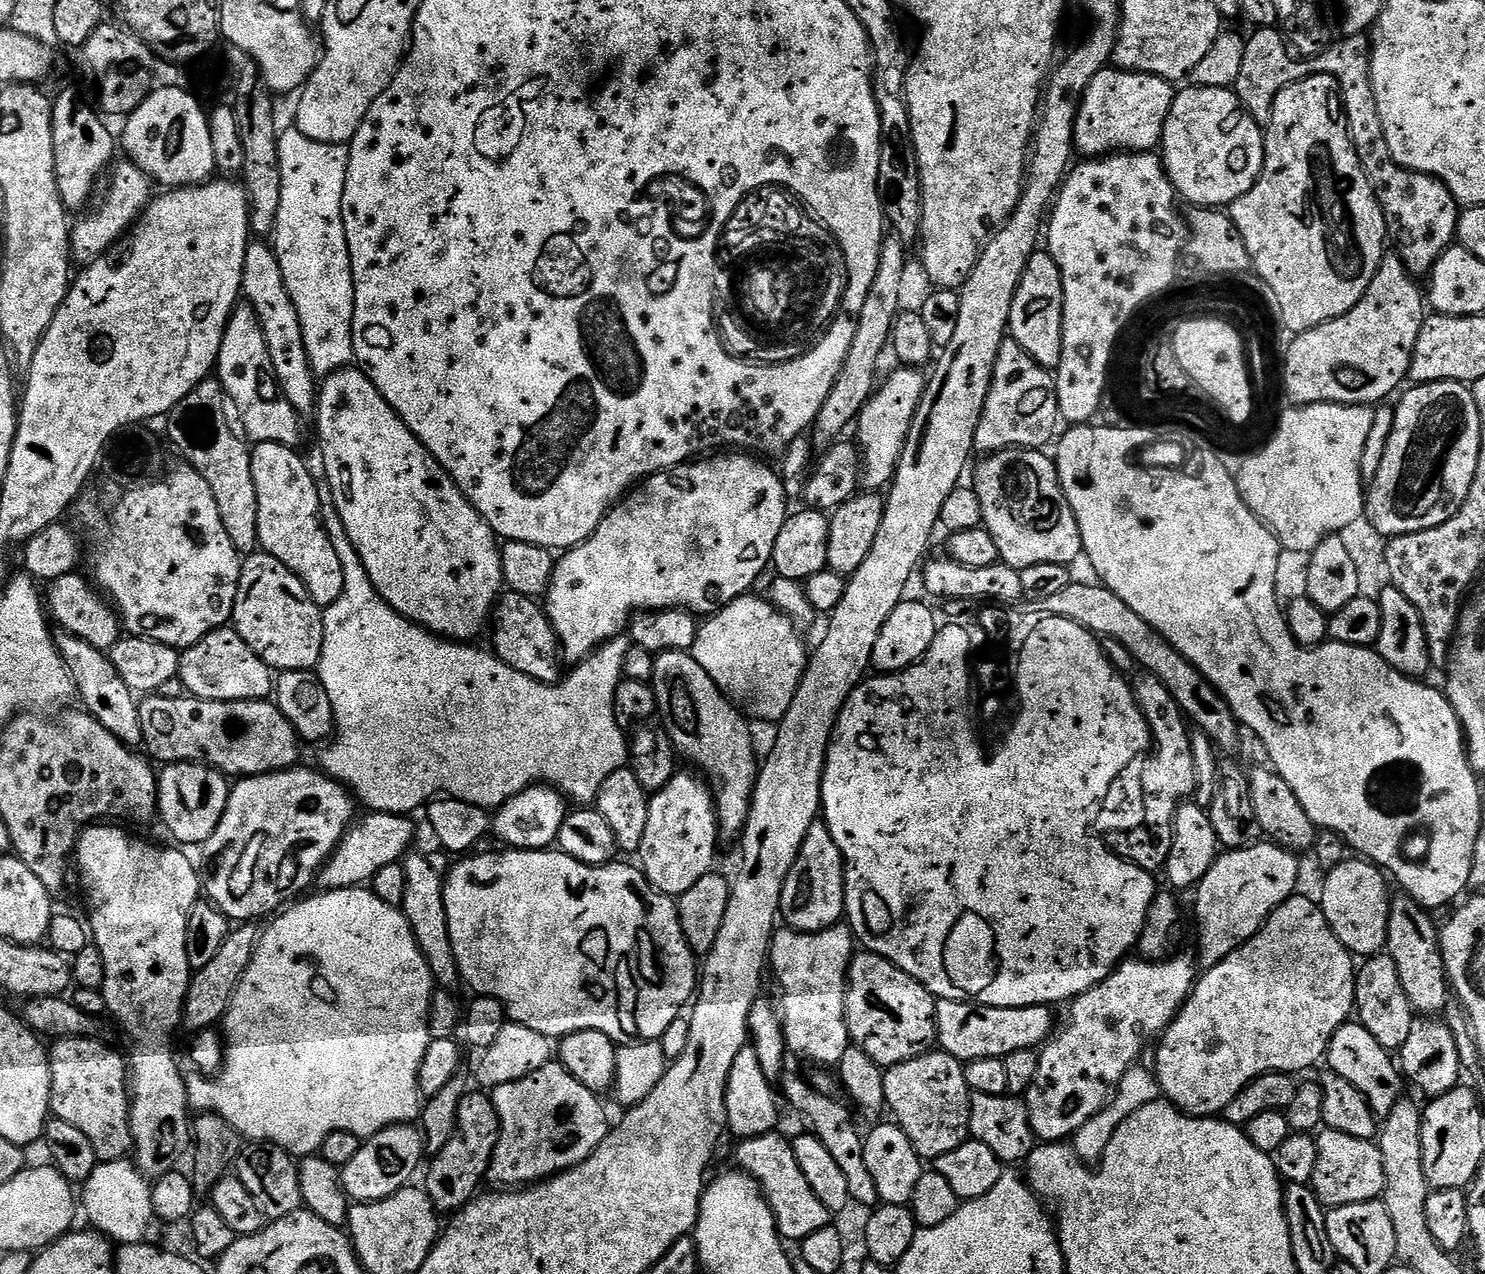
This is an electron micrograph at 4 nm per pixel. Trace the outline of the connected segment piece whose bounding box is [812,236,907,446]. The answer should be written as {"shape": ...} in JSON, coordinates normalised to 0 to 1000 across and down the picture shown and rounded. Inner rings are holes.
{"shape":[[[603,185],[596,188],[593,196],[591,213],[589,217],[589,221],[586,224],[586,229],[583,236],[580,239],[580,243],[576,249],[575,267],[572,270],[572,275],[568,284],[567,290],[562,298],[562,305],[554,316],[554,322],[551,323],[547,339],[549,341],[549,345],[552,350],[557,350],[566,345],[566,341],[576,332],[578,325],[584,316],[590,305],[590,292],[593,286],[595,276],[597,276],[600,268],[601,253],[607,244],[607,226],[609,224],[609,215],[610,214],[610,193]]]}

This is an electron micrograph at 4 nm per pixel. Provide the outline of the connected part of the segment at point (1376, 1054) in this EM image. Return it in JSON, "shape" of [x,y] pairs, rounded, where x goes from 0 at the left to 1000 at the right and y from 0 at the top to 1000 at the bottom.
{"shape":[[[914,802],[905,804],[898,812],[894,819],[893,835],[896,841],[906,846],[906,849],[909,849],[909,852],[912,852],[912,856],[914,856],[917,862],[920,862],[923,871],[928,878],[935,876],[936,871],[939,871],[939,868],[946,859],[947,848],[938,827],[928,821],[925,812],[923,812],[923,808],[920,808]]]}

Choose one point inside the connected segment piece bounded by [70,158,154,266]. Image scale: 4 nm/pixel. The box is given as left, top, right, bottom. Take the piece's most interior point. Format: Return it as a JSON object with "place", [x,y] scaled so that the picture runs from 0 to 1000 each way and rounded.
{"place":[87,148]}

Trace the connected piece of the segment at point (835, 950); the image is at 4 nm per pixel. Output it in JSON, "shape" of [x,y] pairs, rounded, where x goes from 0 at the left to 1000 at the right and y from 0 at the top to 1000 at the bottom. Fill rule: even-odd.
{"shape":[[[566,724],[553,732],[536,732],[530,727],[523,728],[520,733],[519,742],[519,763],[523,765],[525,775],[524,794],[528,805],[528,819],[535,830],[542,829],[549,835],[564,837],[567,827],[572,822],[571,806],[570,805],[570,780],[571,779],[571,760],[575,750],[575,735],[573,728]]]}

